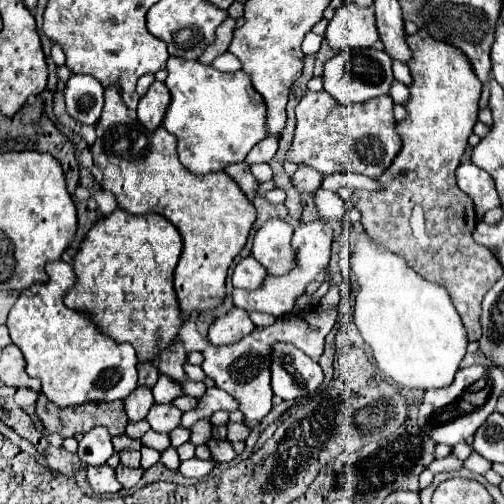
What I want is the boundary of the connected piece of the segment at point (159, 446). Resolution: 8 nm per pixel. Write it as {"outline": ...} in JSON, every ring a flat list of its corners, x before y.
{"outline":[[150,429,142,438,142,444,151,447,160,453,171,446,169,435,158,433]]}

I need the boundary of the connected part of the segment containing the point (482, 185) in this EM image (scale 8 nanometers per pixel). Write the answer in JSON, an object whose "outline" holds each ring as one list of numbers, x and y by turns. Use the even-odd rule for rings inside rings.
{"outline":[[472,162,460,164,456,170,456,176,458,176,460,190,464,190,474,202,478,222,488,210,500,206,500,198,494,188,494,180,490,180,490,174,486,174,482,168,474,166]]}

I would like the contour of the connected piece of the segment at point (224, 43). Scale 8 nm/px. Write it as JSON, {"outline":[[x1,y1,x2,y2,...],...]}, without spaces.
{"outline":[[228,18,224,24,218,26,218,30,216,30,216,38,214,38,214,42,204,50,204,54,200,56,200,62,210,64,216,56,224,54,224,52,228,50,228,46,230,46,232,32,234,32,234,18]]}

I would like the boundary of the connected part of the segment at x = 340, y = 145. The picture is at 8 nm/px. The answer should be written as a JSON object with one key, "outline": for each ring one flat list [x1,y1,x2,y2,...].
{"outline":[[326,90,306,92,296,106,296,130,286,160,308,164,324,176,336,172,354,172,368,178,380,178,402,148,396,132,394,102,390,96,378,96,366,102,342,106]]}

